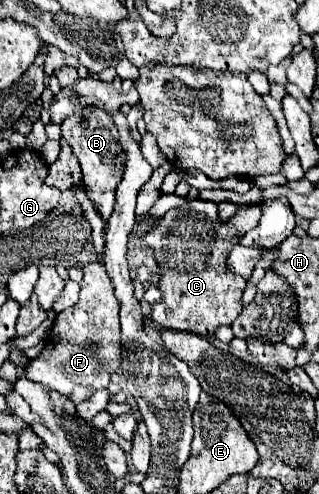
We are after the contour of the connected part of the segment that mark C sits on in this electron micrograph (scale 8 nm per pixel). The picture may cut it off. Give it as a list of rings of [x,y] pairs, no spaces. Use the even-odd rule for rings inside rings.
[[[190,203],[176,209],[170,209],[156,227],[152,227],[146,233],[146,243],[154,251],[154,259],[160,267],[160,281],[158,289],[162,291],[162,299],[152,305],[152,321],[160,323],[162,327],[180,329],[198,333],[202,337],[212,337],[214,331],[222,325],[232,325],[232,321],[242,313],[242,291],[246,287],[246,281],[232,273],[226,267],[226,259],[230,249],[244,237],[244,233],[256,227],[261,217],[261,208],[257,204],[248,204],[247,213],[241,214],[239,205],[237,214],[230,221],[222,221],[218,217],[218,207],[214,203]]]

